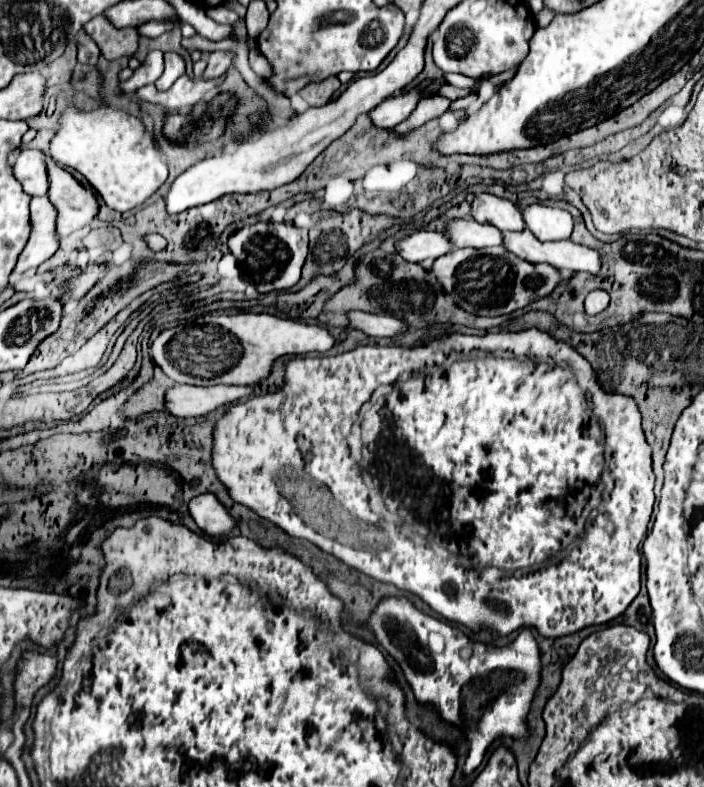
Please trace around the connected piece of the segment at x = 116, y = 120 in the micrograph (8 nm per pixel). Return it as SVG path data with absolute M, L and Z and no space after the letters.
M66 106L60 128L50 142L50 156L62 166L78 170L110 208L126 212L144 204L168 178L162 154L144 132L146 128L122 110L98 108L80 114L74 106Z

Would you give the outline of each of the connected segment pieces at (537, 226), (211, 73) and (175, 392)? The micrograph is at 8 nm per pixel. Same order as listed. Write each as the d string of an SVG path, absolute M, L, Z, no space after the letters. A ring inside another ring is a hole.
M530 204L524 212L524 222L530 232L538 240L566 240L572 234L574 222L566 210L544 206L544 204Z
M222 50L222 52L210 52L208 56L208 68L204 72L202 78L216 78L216 76L222 76L230 66L232 66L232 60L234 60L234 52L230 50Z
M176 384L166 390L164 410L178 418L202 416L252 392L250 386L188 386Z

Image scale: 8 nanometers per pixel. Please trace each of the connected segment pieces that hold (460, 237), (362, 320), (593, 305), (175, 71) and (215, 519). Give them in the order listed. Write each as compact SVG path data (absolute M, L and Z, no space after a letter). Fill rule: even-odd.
M456 218L450 220L444 228L444 234L456 248L472 246L472 248L486 248L486 246L500 246L502 232L490 224L478 224L476 220Z
M360 310L354 312L346 312L348 324L354 330L360 330L368 336L394 336L398 332L408 330L406 324L402 324L402 320L396 320L392 316L380 316L380 314L366 314Z
M592 290L592 292L588 292L588 296L584 300L584 306L586 306L586 312L594 316L594 314L600 314L602 310L606 310L608 302L610 302L608 292L604 292L604 290Z
M168 52L164 56L166 60L166 68L164 68L164 74L156 80L156 88L158 90L168 90L182 74L184 74L184 58L180 54L174 54L174 52Z
M214 494L194 496L188 502L188 512L198 524L198 528L210 536L222 536L236 528L234 518L226 512L226 508L216 500Z

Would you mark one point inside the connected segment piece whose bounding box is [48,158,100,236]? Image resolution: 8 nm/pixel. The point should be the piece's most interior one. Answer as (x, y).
(77, 206)

